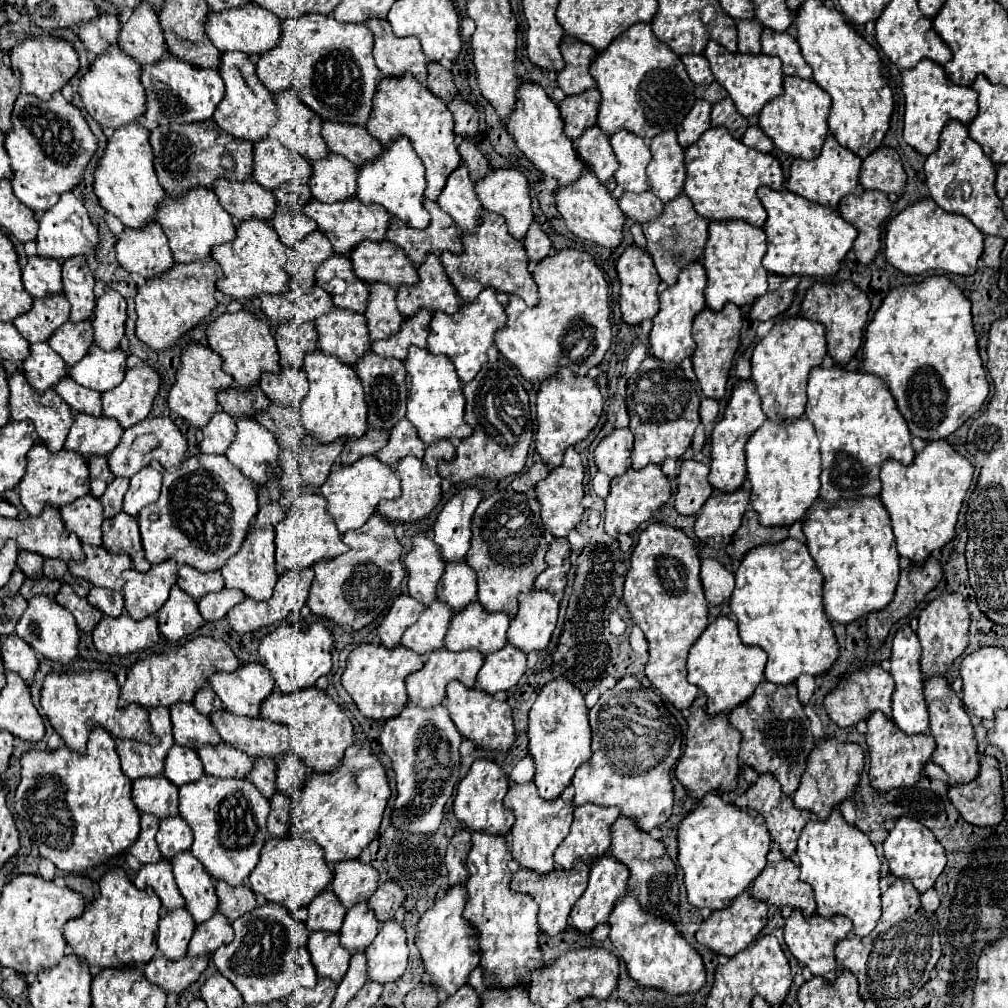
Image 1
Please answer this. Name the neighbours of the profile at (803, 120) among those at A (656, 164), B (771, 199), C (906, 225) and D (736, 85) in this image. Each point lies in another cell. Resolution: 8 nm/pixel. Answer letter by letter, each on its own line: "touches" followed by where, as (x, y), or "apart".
A: apart
B: apart
C: apart
D: touches (775, 97)

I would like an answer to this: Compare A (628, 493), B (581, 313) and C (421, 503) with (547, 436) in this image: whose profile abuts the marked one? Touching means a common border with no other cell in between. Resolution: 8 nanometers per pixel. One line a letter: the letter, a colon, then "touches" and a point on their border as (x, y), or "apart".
A: apart
B: touches (564, 367)
C: apart

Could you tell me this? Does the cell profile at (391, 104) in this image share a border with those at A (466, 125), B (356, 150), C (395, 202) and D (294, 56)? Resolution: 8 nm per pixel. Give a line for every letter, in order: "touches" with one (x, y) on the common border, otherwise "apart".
A: touches (452, 119)
B: touches (373, 136)
C: touches (417, 156)
D: touches (372, 100)

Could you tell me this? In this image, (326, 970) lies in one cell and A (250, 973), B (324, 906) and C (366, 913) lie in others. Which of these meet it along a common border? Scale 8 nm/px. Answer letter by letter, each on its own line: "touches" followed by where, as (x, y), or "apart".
A: touches (310, 956)
B: touches (324, 931)
C: touches (342, 944)

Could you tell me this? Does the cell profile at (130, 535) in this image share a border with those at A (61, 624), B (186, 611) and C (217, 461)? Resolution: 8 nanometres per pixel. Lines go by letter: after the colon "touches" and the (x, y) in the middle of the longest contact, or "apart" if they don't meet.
A: apart
B: apart
C: touches (141, 542)

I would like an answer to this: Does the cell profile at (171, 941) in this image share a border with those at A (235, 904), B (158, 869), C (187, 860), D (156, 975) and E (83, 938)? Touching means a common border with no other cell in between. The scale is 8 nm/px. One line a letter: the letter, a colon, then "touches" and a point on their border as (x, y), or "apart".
A: apart
B: touches (174, 908)
C: touches (190, 914)
D: touches (170, 958)
E: touches (156, 931)

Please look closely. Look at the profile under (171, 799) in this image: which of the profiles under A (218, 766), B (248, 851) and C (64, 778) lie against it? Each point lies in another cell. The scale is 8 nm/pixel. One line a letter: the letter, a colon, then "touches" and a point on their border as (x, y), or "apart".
A: apart
B: touches (178, 800)
C: touches (132, 800)

